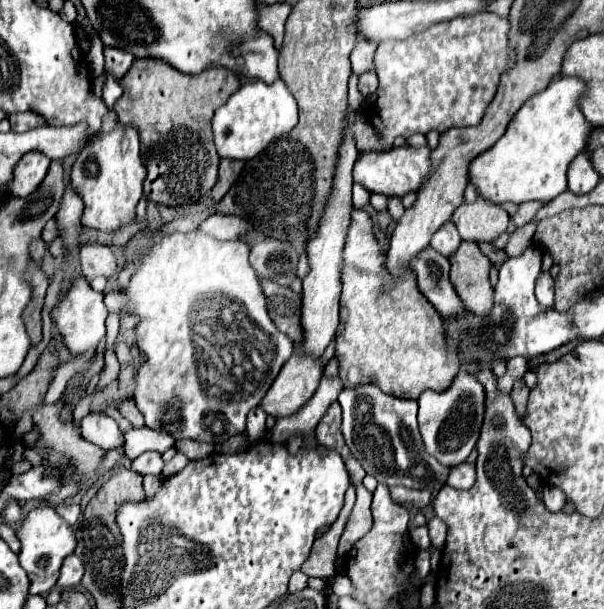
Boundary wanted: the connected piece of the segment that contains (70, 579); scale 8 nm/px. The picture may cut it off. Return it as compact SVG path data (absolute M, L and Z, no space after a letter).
M70 554L70 556L64 560L62 568L60 568L58 586L60 586L62 590L66 590L66 588L74 588L74 586L80 584L82 576L84 576L84 564L78 560L78 556Z

